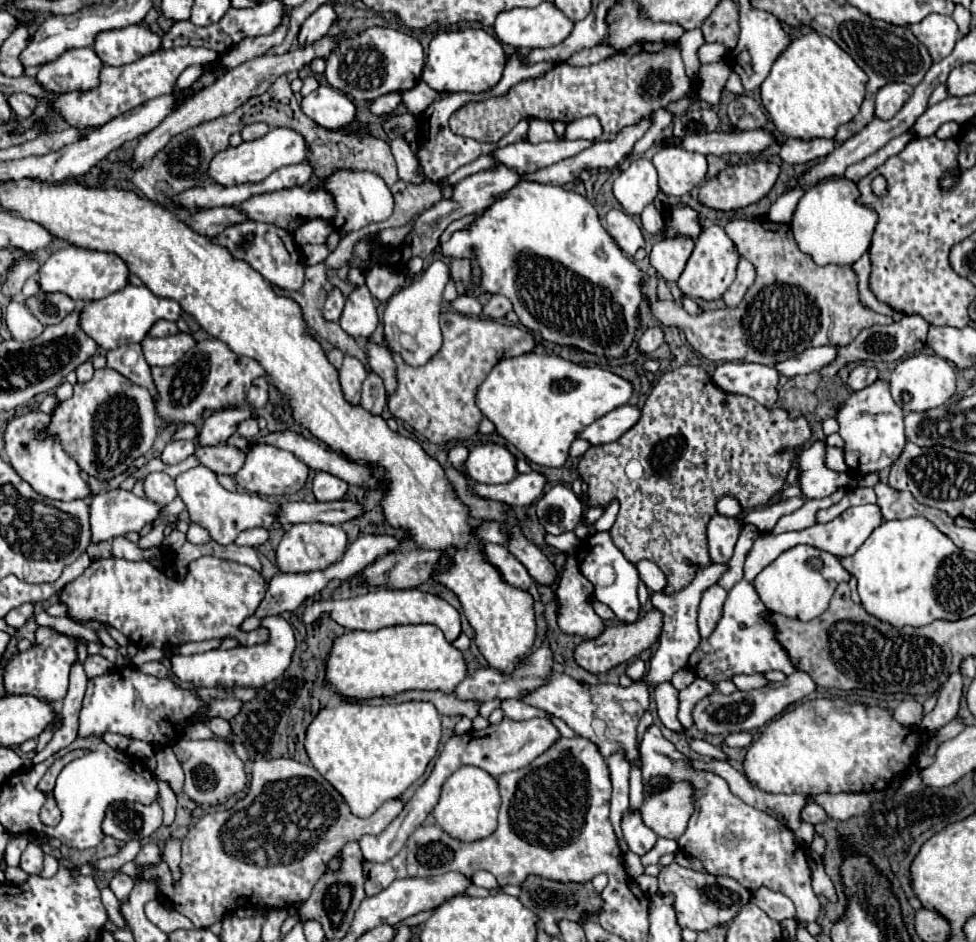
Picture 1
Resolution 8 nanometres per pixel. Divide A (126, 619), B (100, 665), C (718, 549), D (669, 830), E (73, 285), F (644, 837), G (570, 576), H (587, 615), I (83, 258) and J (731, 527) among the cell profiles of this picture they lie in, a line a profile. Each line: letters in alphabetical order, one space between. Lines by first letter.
A
B
C J
D
E I
F
G H

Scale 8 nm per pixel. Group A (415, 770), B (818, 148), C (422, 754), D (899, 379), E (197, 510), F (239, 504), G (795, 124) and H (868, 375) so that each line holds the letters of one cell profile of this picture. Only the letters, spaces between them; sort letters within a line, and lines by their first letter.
A C
B
D
E F
G
H

